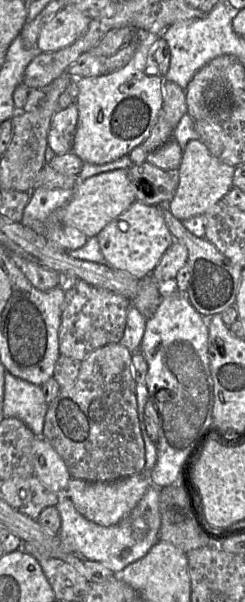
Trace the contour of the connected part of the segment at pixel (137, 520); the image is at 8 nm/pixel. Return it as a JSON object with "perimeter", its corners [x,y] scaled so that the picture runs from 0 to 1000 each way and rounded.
{"perimeter":[[[616,806],[518,857],[486,869],[429,875],[351,862],[265,821],[245,821],[241,832],[224,839],[249,860],[237,890],[273,917],[302,919],[335,929],[408,934],[465,952],[490,952],[527,937],[596,924],[616,909],[649,899],[657,874],[649,832],[653,812]]]}

